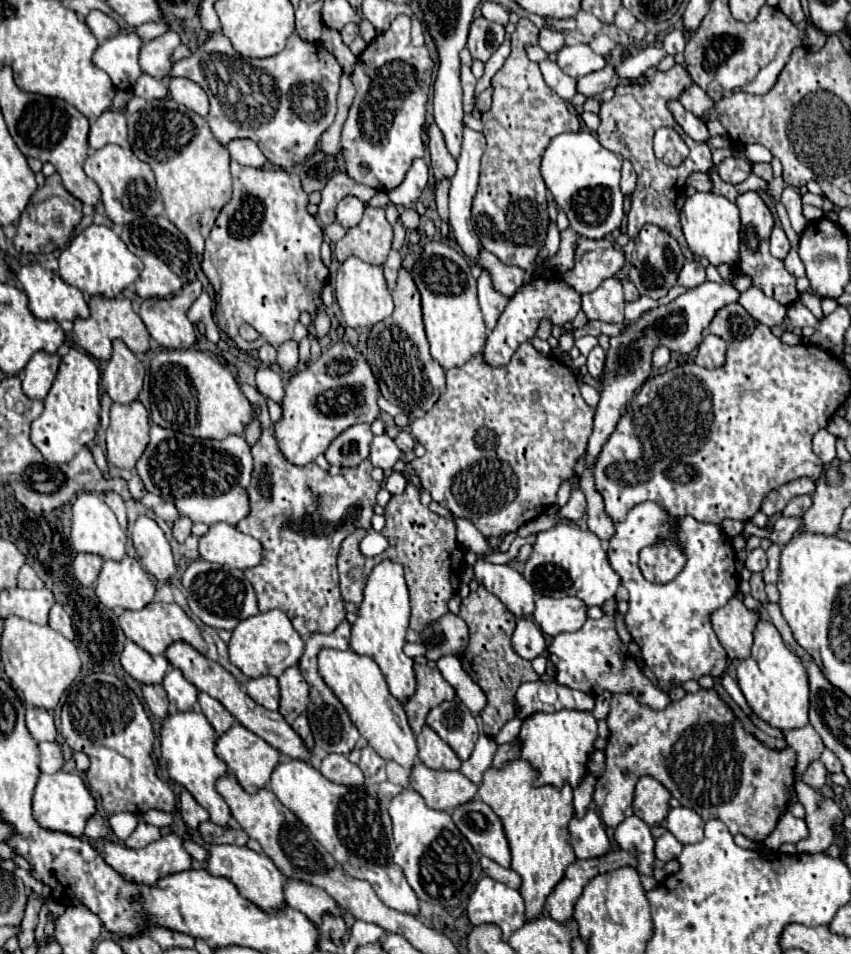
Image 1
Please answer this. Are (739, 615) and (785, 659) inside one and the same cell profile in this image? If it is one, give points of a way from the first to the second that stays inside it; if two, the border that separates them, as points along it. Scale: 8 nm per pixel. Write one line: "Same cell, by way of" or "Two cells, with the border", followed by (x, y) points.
Two cells, with the border (737, 662), (745, 660), (752, 652), (753, 632), (757, 627), (761, 613)

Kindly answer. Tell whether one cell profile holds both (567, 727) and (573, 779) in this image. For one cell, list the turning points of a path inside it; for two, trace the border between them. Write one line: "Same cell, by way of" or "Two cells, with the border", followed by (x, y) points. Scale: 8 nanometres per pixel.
Same cell, by way of (571, 751)

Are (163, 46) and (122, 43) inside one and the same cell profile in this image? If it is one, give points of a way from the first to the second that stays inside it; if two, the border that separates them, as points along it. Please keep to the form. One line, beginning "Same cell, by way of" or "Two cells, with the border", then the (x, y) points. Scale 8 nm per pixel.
Two cells, with the border (142, 43), (138, 59), (142, 73)

